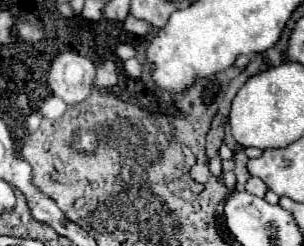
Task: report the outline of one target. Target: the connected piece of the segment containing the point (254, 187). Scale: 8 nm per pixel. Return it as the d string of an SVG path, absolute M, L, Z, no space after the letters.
M250 176L250 180L246 182L246 190L250 192L250 194L254 194L254 196L264 196L266 194L266 190L268 190L268 186L260 180L260 178L256 178L256 176Z

